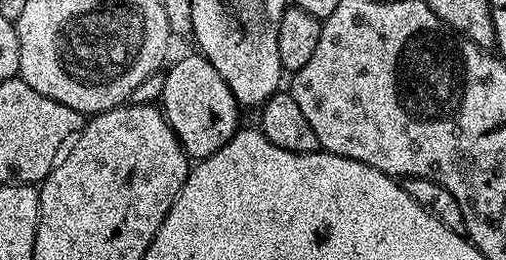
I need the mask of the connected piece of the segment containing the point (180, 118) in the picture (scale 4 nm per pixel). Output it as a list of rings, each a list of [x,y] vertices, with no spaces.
[[[194,53],[194,55],[183,56],[170,71],[164,72],[164,76],[163,93],[159,106],[165,120],[171,125],[175,137],[180,141],[181,148],[184,149],[190,160],[200,161],[211,157],[211,153],[223,149],[223,145],[227,145],[227,141],[231,141],[231,137],[239,129],[239,123],[237,123],[239,104],[237,98],[231,93],[231,89],[227,89],[227,81],[223,81],[223,77],[219,77],[215,65],[211,65],[211,61],[207,61],[204,55]]]

